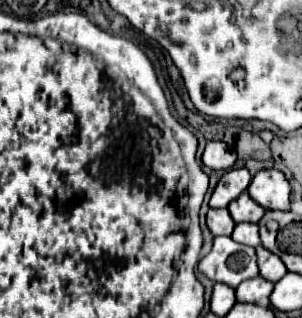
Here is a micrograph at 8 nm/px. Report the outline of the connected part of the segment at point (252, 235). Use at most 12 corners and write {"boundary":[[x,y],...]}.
{"boundary":[[238,223],[232,239],[256,247],[260,243],[256,223]]}

